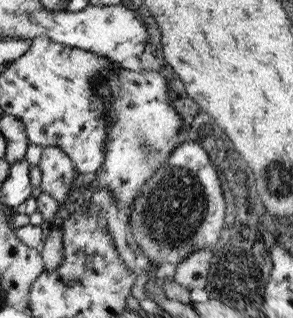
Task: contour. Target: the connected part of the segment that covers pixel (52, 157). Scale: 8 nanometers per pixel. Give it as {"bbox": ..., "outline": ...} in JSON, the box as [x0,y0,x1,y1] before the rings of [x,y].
{"bbox":[38,146,77,204],"outline":[[[45,146],[40,152],[38,167],[42,192],[60,204],[72,188],[71,180],[77,177],[71,159],[56,146]]]}

